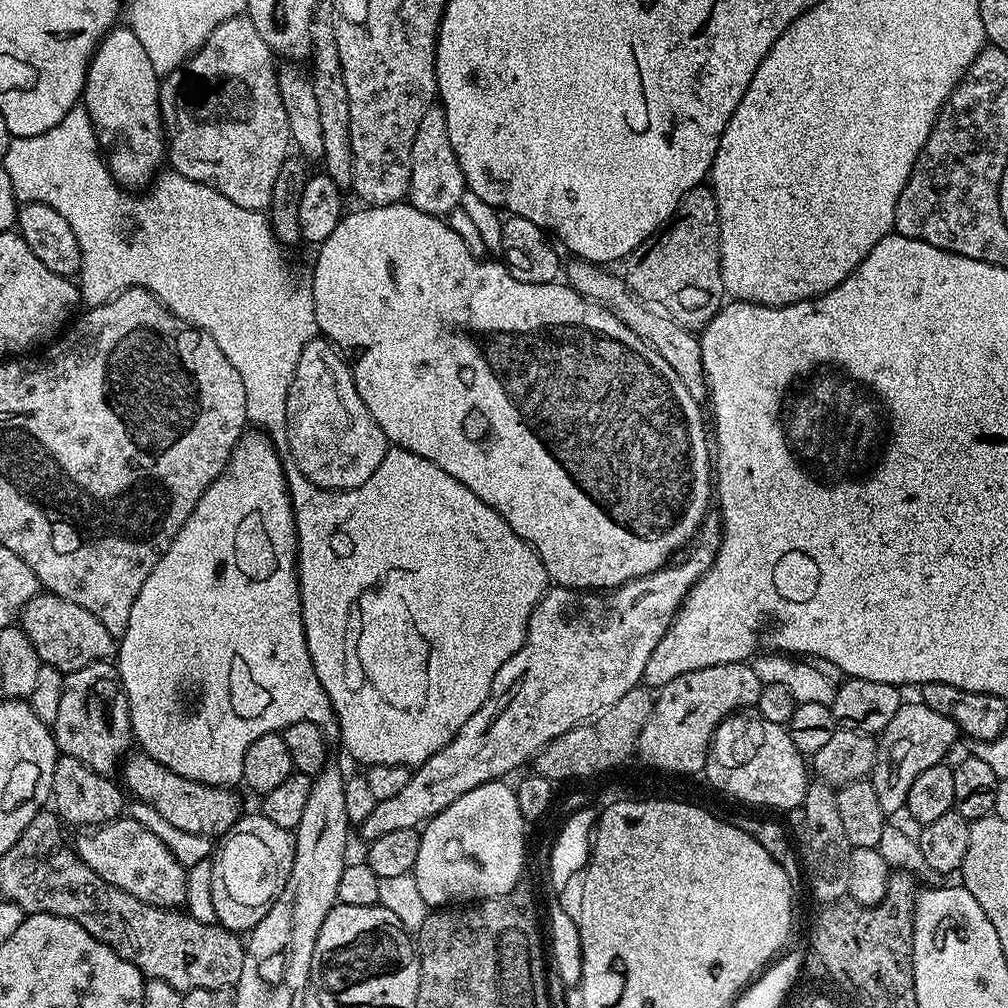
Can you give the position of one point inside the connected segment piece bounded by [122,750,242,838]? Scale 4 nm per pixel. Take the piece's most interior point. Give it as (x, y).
(209, 809)

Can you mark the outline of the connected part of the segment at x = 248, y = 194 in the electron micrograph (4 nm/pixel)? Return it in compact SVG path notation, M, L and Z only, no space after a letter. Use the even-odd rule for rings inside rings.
M241 14L222 22L222 26L214 29L210 38L206 38L206 42L189 60L185 60L180 68L167 73L166 78L161 79L160 117L168 123L166 128L166 160L167 163L172 163L169 164L171 171L178 176L190 178L194 182L209 184L211 188L216 188L222 194L226 194L226 198L230 198L230 202L238 202L238 206L249 206L252 199L267 201L271 197L274 178L278 178L278 166L290 155L292 138L290 126L286 122L286 106L282 106L282 98L278 90L278 78L276 77L278 64L275 62L277 63L272 49L266 46L262 34L258 34L258 30L254 30L254 22L250 22L247 15Z

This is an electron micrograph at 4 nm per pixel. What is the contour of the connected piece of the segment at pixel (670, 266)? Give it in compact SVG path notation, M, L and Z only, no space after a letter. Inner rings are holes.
M701 186L686 193L672 217L634 249L622 267L631 292L666 306L687 328L704 329L720 313L726 300L720 273L720 219L711 187Z

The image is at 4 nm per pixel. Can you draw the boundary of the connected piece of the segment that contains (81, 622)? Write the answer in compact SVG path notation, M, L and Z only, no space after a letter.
M47 590L41 591L39 596L34 597L20 611L18 624L24 629L26 638L30 638L34 650L38 650L41 664L54 666L65 674L74 670L82 670L82 666L90 666L99 660L108 660L118 648L117 637L112 636L110 630L106 630L106 626L102 626L102 622L98 622L98 618L94 618L94 614L90 614L90 610L82 610L82 606L78 606L78 602L70 602Z

